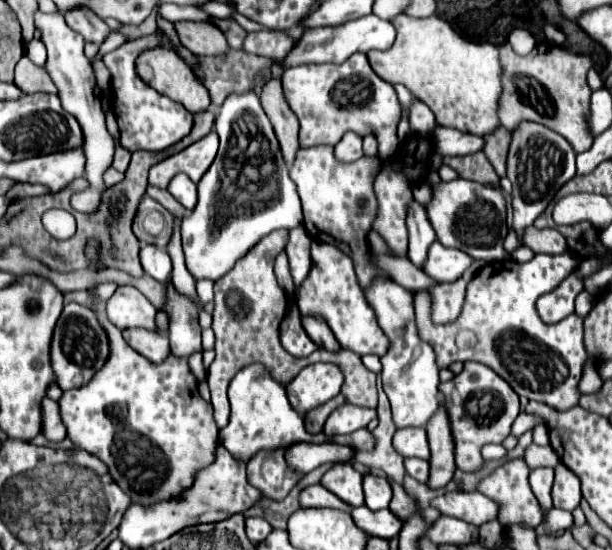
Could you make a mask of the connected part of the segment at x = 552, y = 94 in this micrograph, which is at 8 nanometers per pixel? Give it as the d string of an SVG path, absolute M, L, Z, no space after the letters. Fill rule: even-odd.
M509 43L501 45L501 65L503 65L503 95L499 105L499 131L485 137L485 155L495 167L499 177L507 171L507 153L511 145L511 131L523 121L533 121L551 127L555 133L563 135L577 153L591 147L593 139L587 131L587 111L591 87L587 83L587 71L595 65L589 55L571 53L559 45L543 43L537 45L529 55L517 55ZM509 129L509 131L507 131Z

